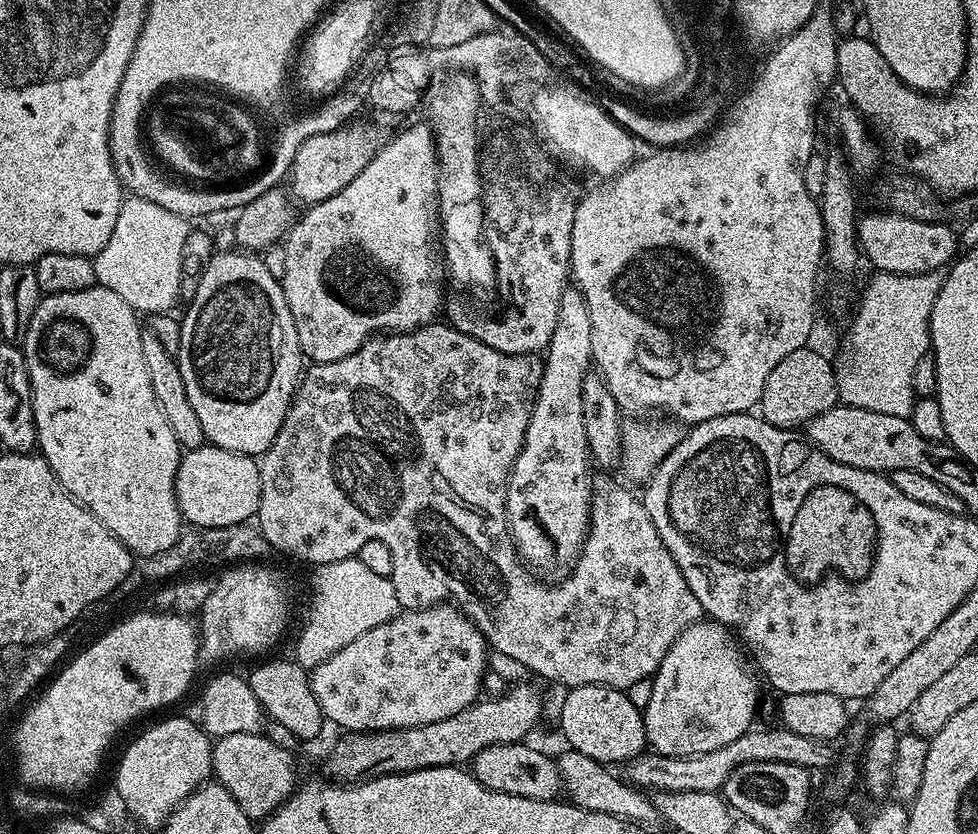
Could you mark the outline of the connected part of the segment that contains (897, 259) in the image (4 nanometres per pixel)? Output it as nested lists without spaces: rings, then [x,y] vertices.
[[[891,210],[883,211],[872,212],[869,216],[861,215],[858,220],[860,251],[866,257],[867,263],[869,260],[873,264],[873,269],[894,274],[935,272],[943,269],[957,255],[958,236],[951,232],[952,228],[947,223],[918,221],[912,217],[900,216]]]

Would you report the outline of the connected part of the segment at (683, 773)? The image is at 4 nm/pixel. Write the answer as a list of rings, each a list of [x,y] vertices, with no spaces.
[[[753,727],[746,734],[742,734],[742,738],[734,738],[734,742],[726,746],[718,746],[718,750],[706,750],[697,756],[662,756],[658,752],[648,750],[632,760],[624,761],[622,776],[633,788],[647,790],[652,794],[684,790],[720,792],[726,778],[733,770],[750,762],[786,762],[790,766],[802,766],[809,770],[831,766],[836,752],[829,741],[805,738],[802,734],[794,734],[794,730],[789,728],[775,727]]]

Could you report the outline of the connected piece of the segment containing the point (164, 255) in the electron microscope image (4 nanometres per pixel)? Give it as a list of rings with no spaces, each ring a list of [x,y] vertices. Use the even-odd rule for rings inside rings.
[[[129,195],[120,203],[118,222],[114,222],[110,242],[94,257],[97,285],[114,290],[114,294],[137,313],[171,313],[180,300],[182,246],[190,233],[188,224],[185,217],[172,214],[155,202]]]

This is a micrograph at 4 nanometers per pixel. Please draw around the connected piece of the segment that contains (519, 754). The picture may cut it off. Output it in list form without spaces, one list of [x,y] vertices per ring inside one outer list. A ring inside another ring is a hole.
[[[528,742],[499,744],[488,746],[486,750],[478,750],[476,757],[470,761],[470,771],[482,787],[498,794],[510,794],[531,800],[555,800],[562,792],[560,771],[555,759],[536,748],[531,748]]]

